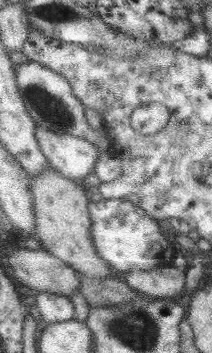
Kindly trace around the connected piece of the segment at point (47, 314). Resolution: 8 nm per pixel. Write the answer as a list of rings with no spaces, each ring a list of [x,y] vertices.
[[[54,291],[37,292],[36,294],[35,303],[43,319],[49,325],[54,325],[54,322],[76,320],[76,307],[70,297],[54,293]]]

